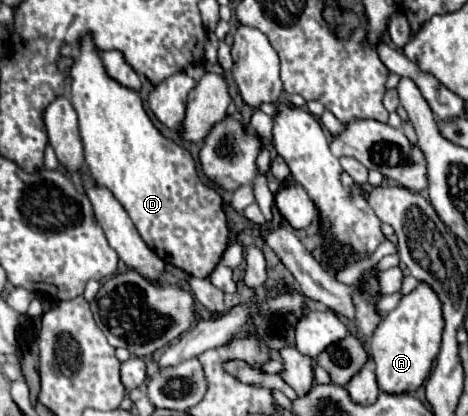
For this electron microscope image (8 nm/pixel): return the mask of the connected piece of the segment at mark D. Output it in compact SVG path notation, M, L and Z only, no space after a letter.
M84 34L78 42L78 56L70 68L70 98L78 114L80 136L84 144L84 160L92 178L112 190L116 200L130 214L142 240L164 260L170 262L190 276L208 278L216 268L220 256L228 244L228 226L222 210L222 200L216 190L204 186L196 174L194 158L188 150L180 148L172 140L166 140L152 124L144 112L142 100L136 90L118 84L106 74L106 68L100 58L100 50L94 44L92 34Z

